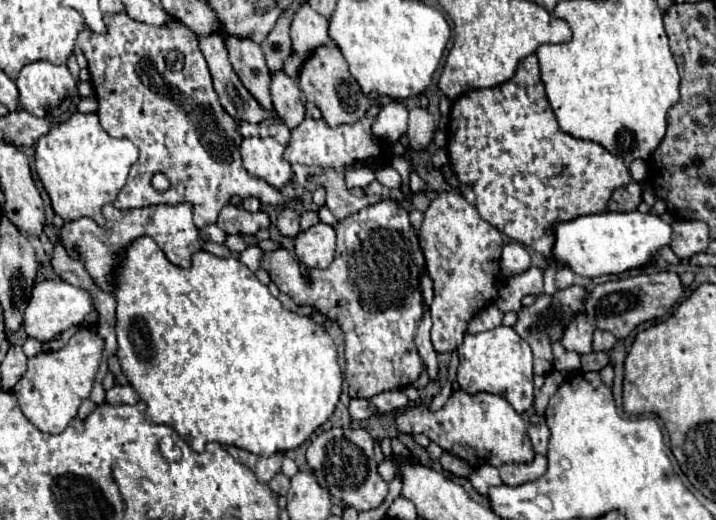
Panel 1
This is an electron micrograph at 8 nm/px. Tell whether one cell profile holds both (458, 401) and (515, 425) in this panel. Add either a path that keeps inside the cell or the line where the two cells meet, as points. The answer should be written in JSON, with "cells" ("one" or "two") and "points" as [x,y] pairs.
{"cells":"one","points":[[459,429],[515,421]]}

